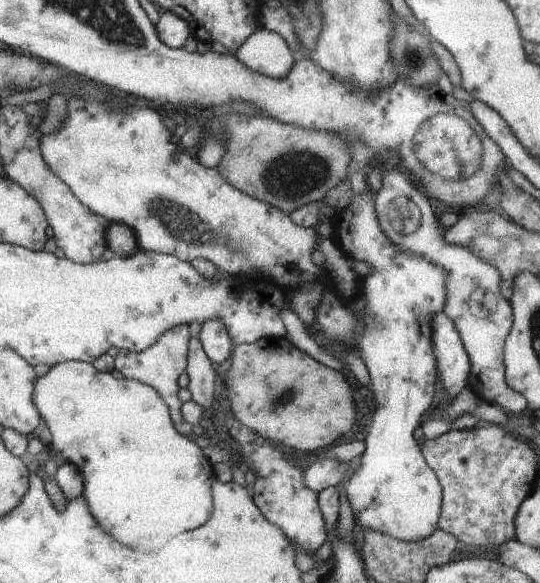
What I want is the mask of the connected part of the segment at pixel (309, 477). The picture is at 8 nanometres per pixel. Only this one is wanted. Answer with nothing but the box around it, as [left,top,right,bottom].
[303,457,350,494]

